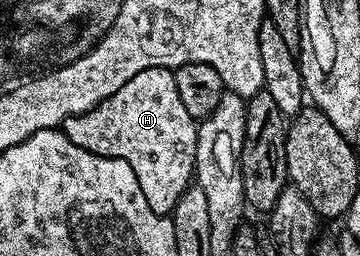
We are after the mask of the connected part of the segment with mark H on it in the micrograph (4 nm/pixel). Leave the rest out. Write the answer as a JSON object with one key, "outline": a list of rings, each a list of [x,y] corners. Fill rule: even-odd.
{"outline":[[[148,68],[119,86],[111,98],[83,114],[67,118],[60,131],[75,146],[83,146],[83,150],[123,161],[133,171],[151,210],[169,216],[175,202],[195,180],[197,126],[198,121],[187,114],[179,90],[175,90],[173,72],[167,68]]]}

